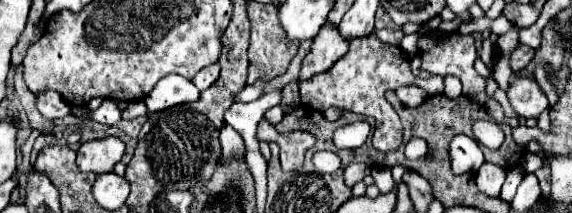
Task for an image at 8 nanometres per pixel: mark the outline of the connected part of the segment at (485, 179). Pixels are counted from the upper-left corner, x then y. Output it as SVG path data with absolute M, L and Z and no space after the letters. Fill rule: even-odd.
M483 163L481 169L475 173L475 181L481 193L489 197L499 197L501 185L505 181L505 169L493 163Z

